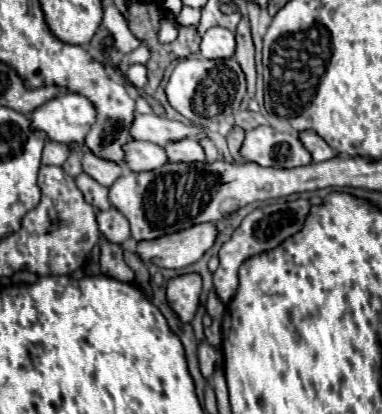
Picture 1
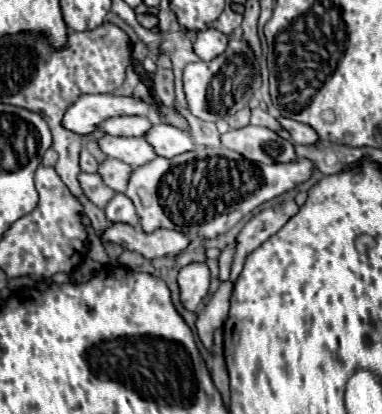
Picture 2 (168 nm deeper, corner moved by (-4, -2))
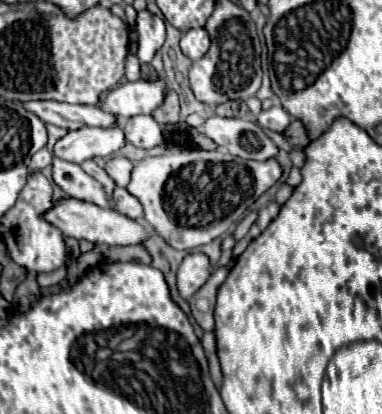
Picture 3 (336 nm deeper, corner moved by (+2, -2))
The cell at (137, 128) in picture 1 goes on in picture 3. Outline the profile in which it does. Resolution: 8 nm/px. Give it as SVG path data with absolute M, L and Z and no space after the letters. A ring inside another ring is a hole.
M29 101L21 105L35 113L43 123L63 129L81 129L83 125L111 127L115 123L115 117L101 111L97 105L71 105L59 101Z

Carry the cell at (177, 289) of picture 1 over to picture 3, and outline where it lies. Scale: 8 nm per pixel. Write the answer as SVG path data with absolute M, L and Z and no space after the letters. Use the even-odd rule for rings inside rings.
M189 253L177 271L177 287L183 299L189 299L209 279L211 265L205 253Z

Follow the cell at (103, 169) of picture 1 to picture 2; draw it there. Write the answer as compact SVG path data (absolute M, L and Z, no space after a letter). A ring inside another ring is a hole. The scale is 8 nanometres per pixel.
M105 159L99 165L99 175L103 183L109 185L113 191L125 191L129 173L131 173L131 167L119 159Z

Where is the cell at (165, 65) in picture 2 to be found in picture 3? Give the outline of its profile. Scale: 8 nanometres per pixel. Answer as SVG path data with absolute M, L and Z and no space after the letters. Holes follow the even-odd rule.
M169 91L165 95L163 105L153 111L153 119L157 119L159 125L169 125L169 123L179 121L179 97L177 97L177 93Z

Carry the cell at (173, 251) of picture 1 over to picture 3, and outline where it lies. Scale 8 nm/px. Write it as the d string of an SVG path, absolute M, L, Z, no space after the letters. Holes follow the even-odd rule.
M65 197L59 201L53 201L53 207L49 211L43 213L43 219L53 223L57 229L61 229L63 235L75 237L75 239L87 239L91 243L101 243L101 245L135 245L135 243L143 243L147 239L147 233L143 231L143 227L113 211L113 209L103 209L97 207L95 203L85 203L81 199L73 199L73 197Z

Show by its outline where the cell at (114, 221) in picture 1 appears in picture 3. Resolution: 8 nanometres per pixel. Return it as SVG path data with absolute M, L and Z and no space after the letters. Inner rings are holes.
M117 187L113 191L113 205L115 205L115 211L119 211L121 215L125 215L129 219L141 219L143 217L143 207L141 207L139 199L129 195L129 191L123 187Z

